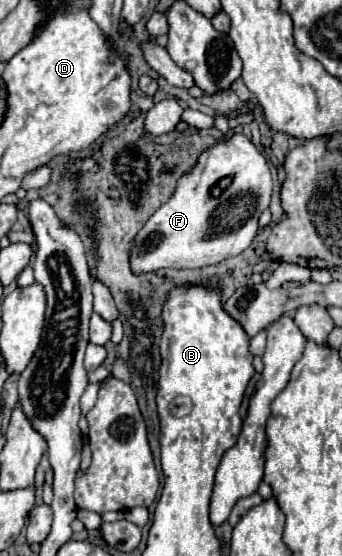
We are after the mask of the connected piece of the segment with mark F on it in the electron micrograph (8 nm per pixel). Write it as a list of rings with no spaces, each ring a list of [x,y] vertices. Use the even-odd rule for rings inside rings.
[[[234,133],[232,137],[218,141],[216,145],[204,149],[194,163],[194,167],[184,173],[172,197],[148,219],[142,231],[136,235],[136,245],[132,247],[132,269],[134,273],[150,273],[156,269],[188,269],[216,265],[228,257],[234,257],[250,247],[258,231],[258,217],[268,209],[272,197],[272,173],[262,151],[244,135]]]

